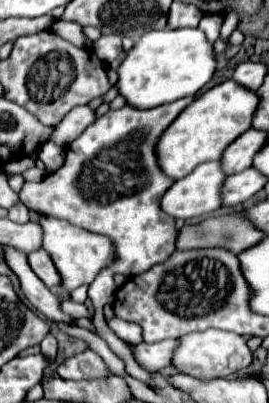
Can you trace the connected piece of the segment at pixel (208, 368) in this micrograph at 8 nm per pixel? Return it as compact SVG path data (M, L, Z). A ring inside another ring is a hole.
M206 329L206 331L196 331L178 337L178 345L172 353L172 367L182 373L190 375L200 381L210 381L210 379L220 379L228 375L218 375L218 373L230 373L236 375L244 367L248 367L252 361L252 351L246 345L246 339L230 333L230 331L220 331L220 329Z

